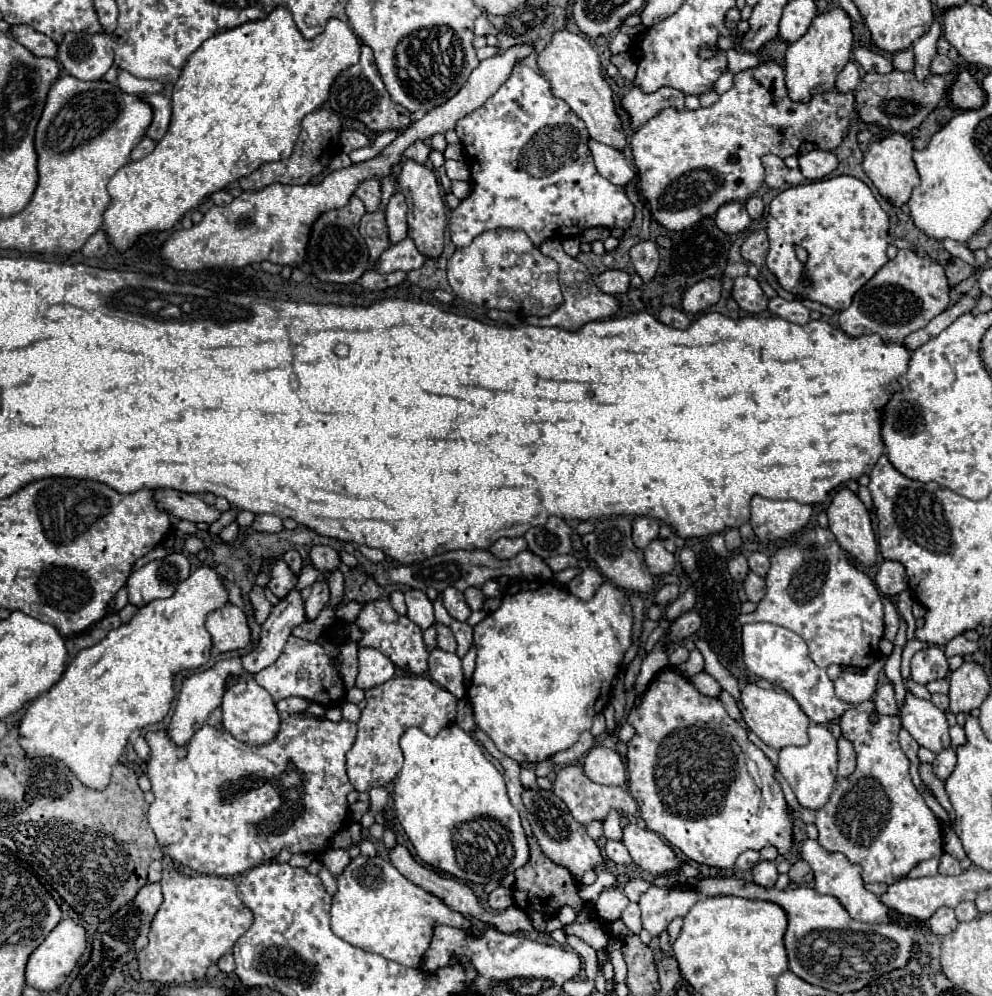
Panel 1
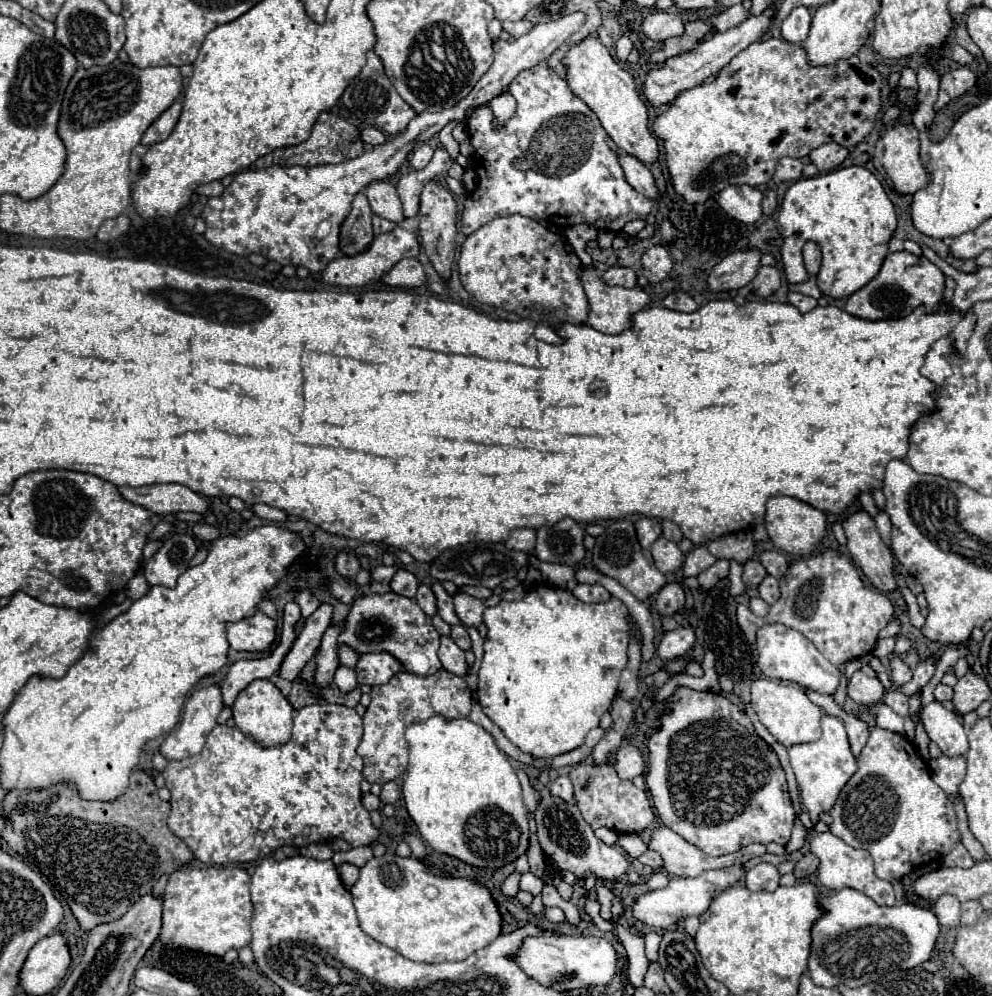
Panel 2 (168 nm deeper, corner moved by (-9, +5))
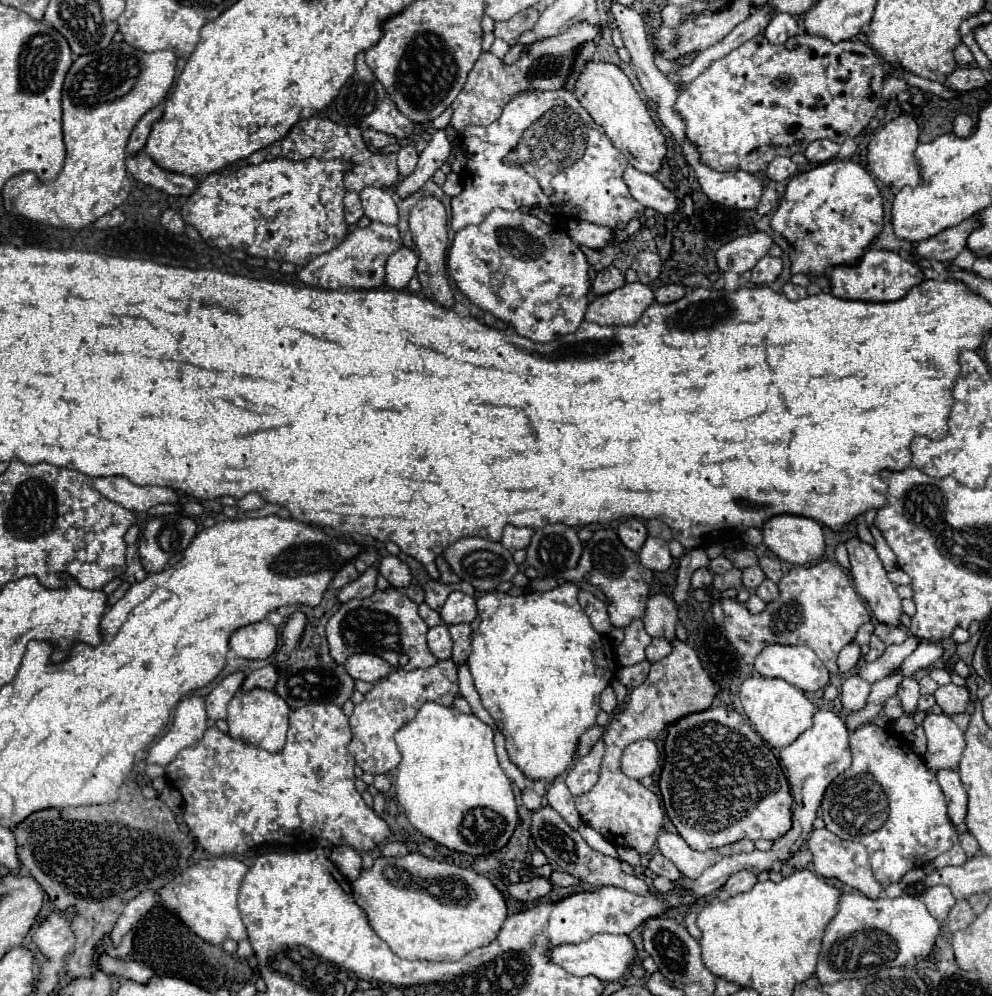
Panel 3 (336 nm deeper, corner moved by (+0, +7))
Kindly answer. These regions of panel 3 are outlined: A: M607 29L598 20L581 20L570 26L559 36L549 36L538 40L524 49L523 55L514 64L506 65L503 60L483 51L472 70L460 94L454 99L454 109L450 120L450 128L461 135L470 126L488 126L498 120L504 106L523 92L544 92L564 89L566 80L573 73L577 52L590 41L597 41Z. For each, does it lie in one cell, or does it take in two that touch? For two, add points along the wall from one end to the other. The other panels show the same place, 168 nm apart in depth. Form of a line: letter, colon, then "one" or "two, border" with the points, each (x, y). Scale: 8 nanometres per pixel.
A: one

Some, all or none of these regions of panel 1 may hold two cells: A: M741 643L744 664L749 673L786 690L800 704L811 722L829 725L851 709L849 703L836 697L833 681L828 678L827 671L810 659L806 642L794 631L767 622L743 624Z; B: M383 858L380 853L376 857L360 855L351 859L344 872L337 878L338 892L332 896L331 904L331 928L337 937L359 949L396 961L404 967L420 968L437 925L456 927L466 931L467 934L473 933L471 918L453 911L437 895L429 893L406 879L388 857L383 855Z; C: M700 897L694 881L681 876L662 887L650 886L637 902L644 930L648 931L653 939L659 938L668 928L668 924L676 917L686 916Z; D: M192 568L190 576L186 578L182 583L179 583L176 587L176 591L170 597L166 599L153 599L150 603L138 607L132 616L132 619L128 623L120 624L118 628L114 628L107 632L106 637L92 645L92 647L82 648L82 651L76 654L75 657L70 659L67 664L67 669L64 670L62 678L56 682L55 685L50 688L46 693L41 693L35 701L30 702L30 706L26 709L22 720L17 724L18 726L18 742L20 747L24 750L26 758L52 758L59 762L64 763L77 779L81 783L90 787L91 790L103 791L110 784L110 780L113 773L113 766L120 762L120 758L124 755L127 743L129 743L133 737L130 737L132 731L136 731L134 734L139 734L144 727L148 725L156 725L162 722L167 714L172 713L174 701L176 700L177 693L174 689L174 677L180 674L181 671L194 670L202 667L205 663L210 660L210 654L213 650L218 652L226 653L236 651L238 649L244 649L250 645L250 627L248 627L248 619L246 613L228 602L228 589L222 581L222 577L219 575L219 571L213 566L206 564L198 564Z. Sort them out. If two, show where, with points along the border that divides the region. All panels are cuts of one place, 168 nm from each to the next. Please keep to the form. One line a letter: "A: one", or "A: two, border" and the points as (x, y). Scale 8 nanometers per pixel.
A: one
B: one
C: one
D: two, border (228, 603), (216, 608), (205, 618), (205, 629), (211, 638), (214, 649)

